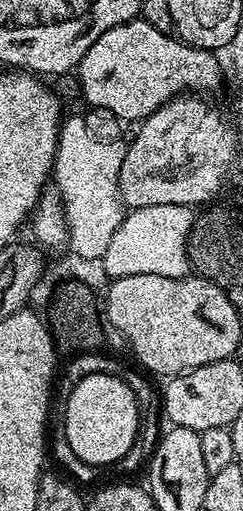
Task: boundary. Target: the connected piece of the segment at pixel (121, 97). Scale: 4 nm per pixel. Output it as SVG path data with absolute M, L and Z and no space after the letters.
M138 17L107 29L87 49L75 75L81 78L81 91L91 106L110 111L117 119L143 121L176 95L190 89L197 93L215 90L223 83L223 65L214 52L190 47Z

